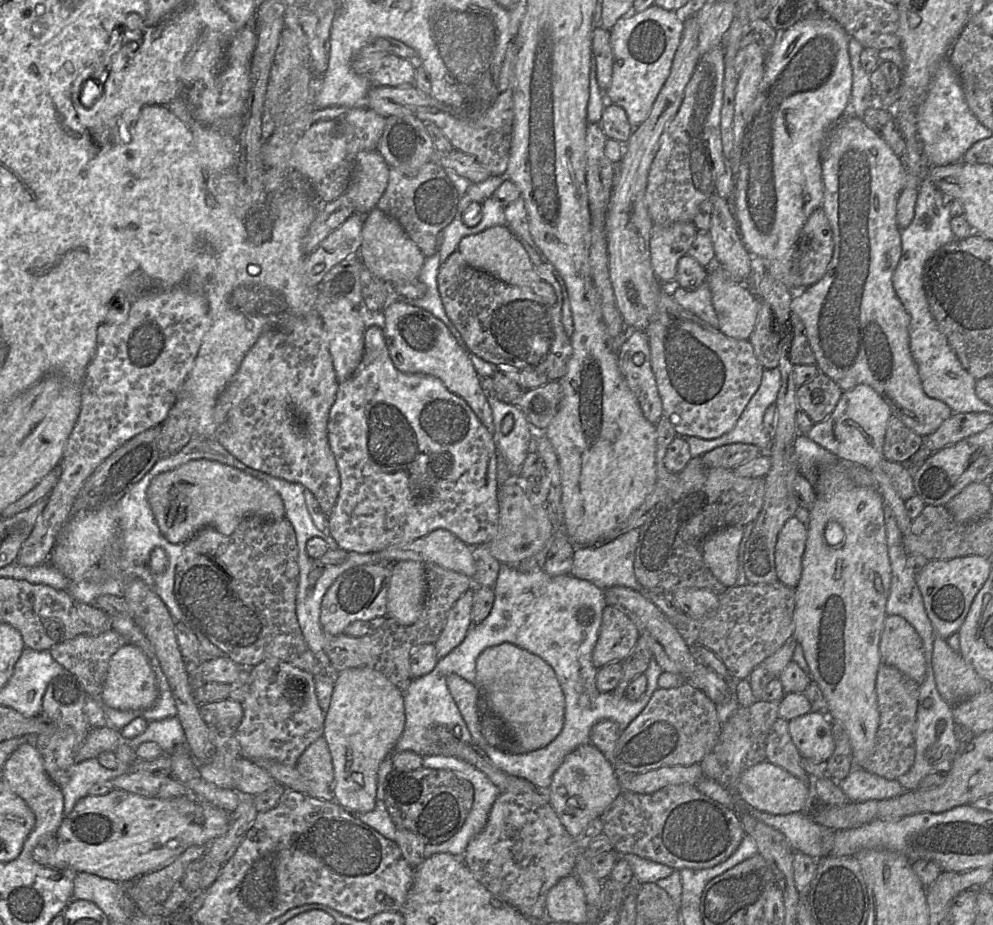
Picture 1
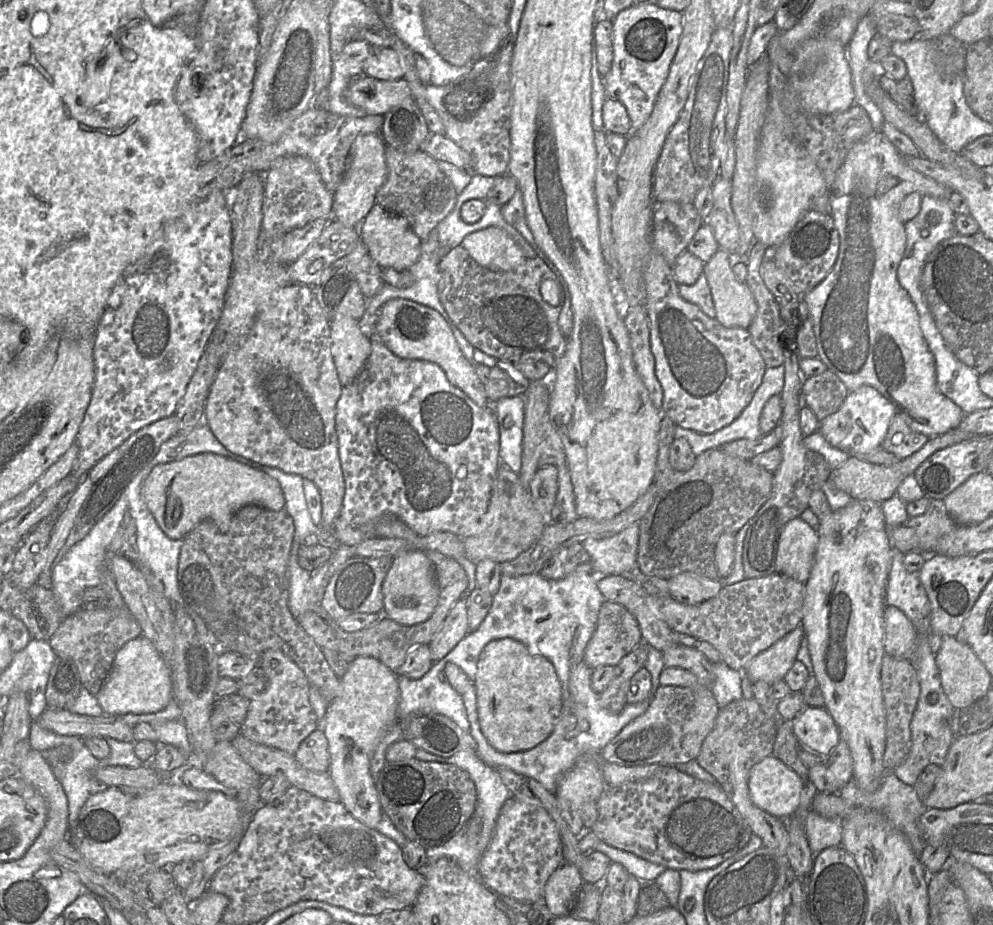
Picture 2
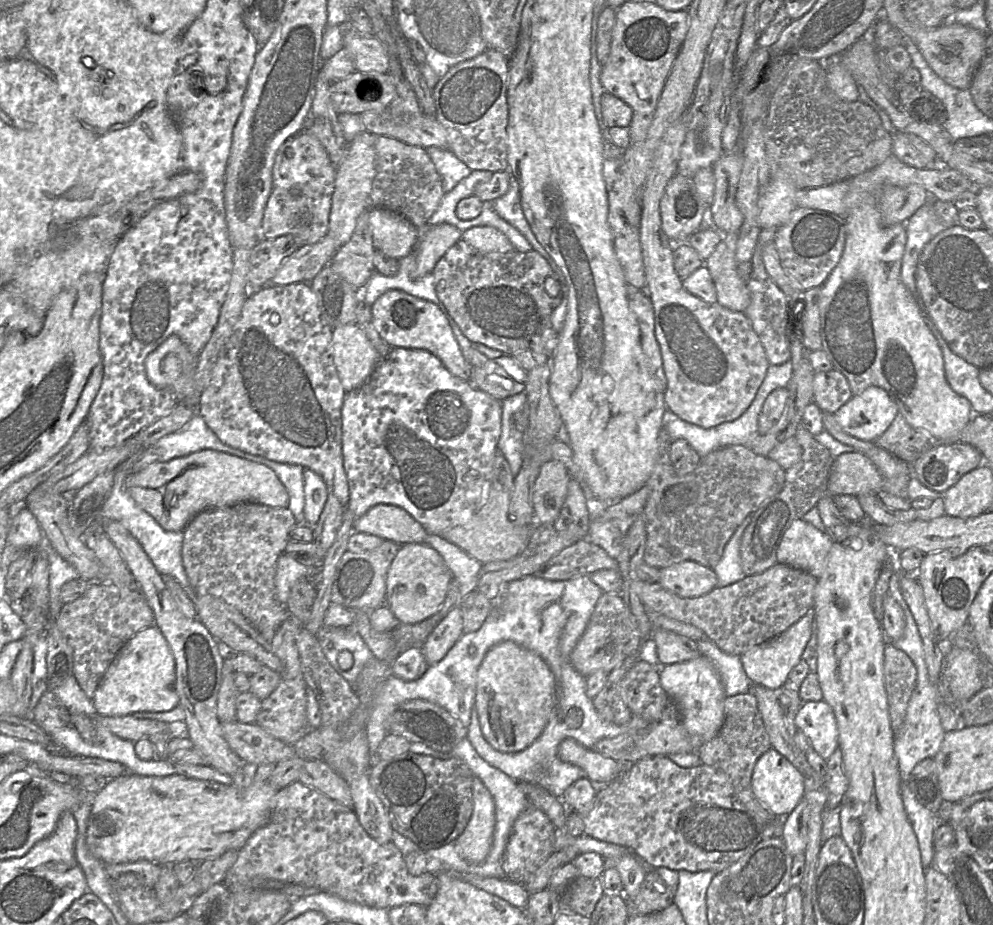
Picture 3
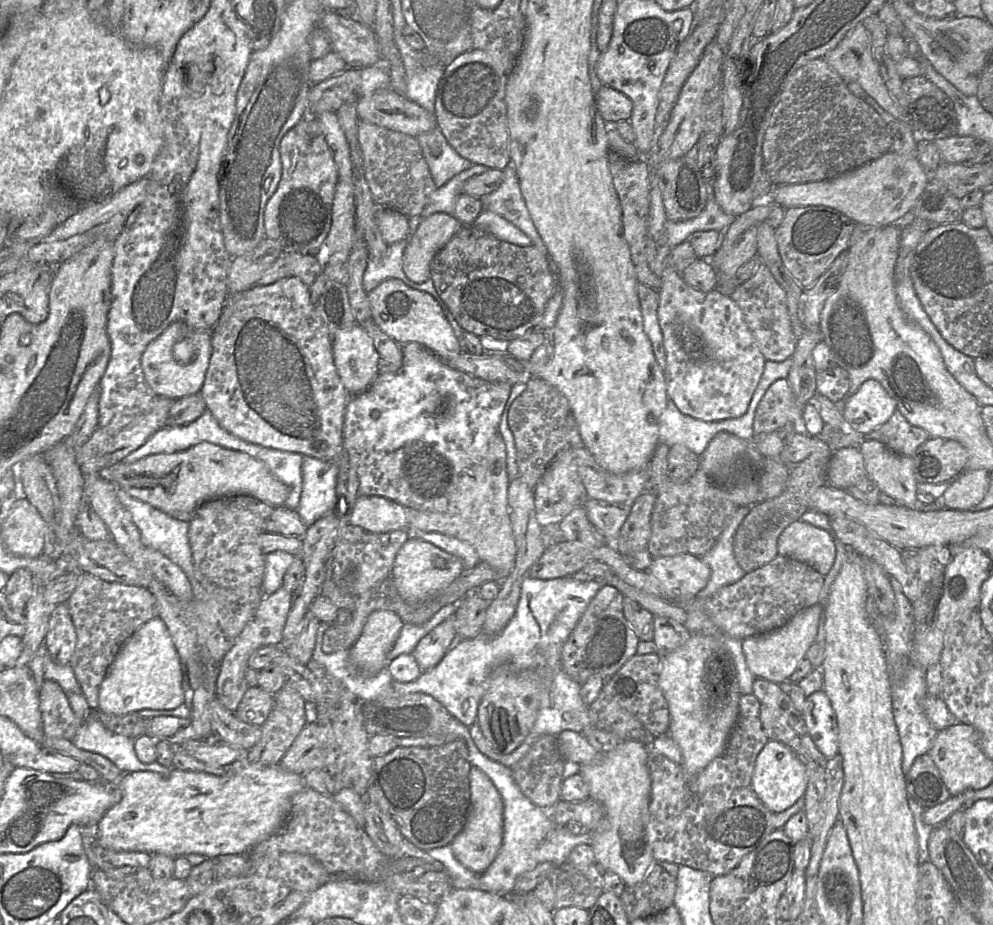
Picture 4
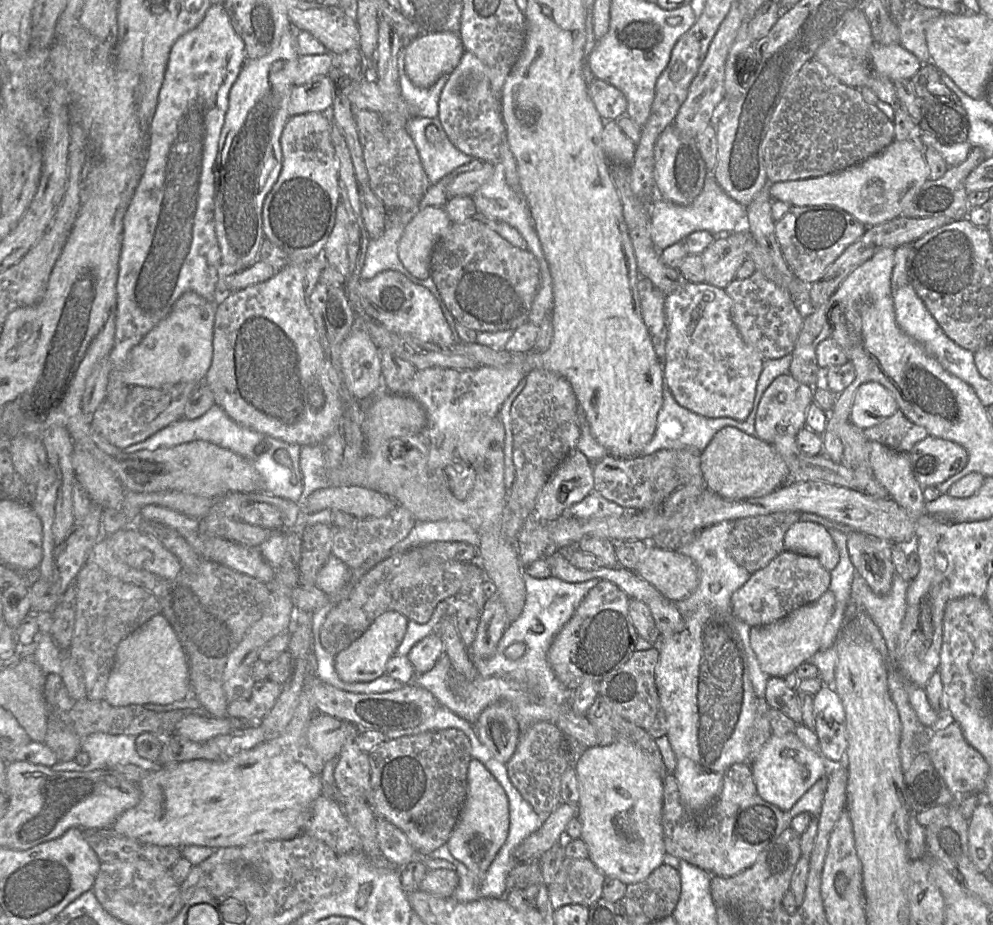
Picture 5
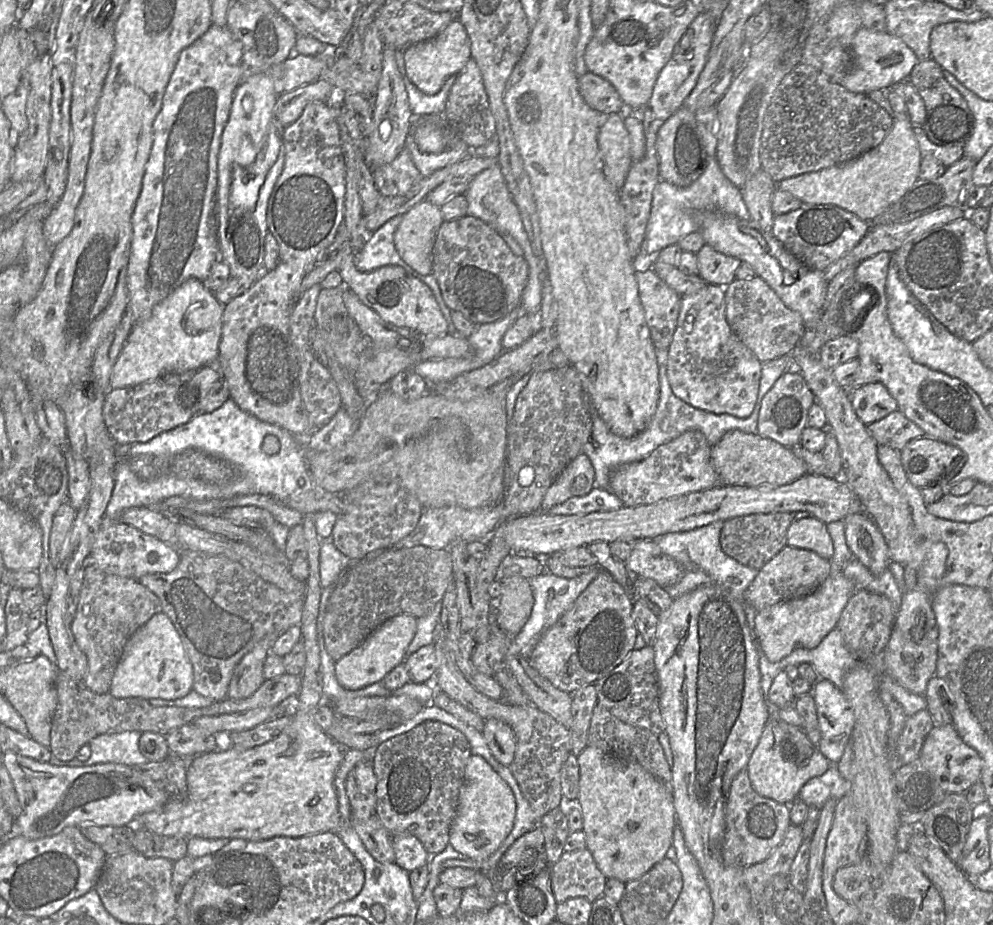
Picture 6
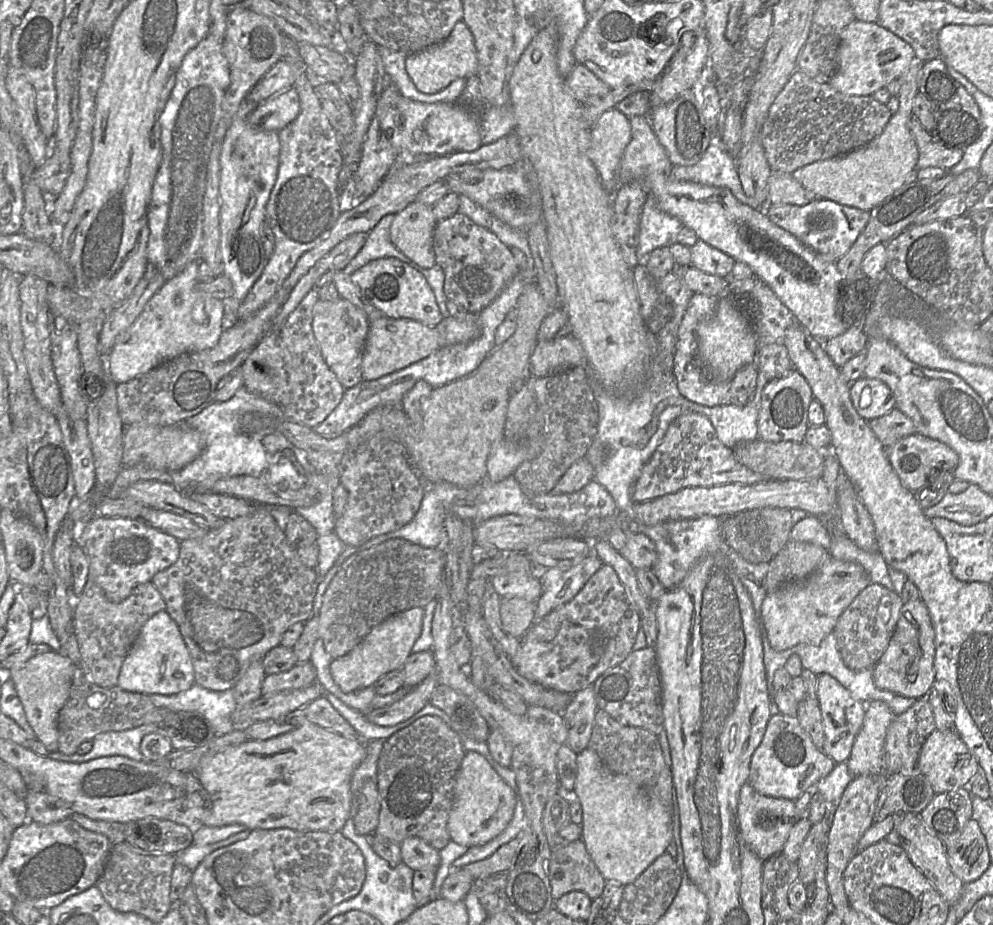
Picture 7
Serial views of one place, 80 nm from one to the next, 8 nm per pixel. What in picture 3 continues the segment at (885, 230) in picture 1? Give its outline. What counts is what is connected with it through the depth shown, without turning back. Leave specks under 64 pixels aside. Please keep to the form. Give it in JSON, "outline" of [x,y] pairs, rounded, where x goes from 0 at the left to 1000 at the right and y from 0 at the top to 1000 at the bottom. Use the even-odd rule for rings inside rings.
{"outline":[[[899,166],[894,169],[884,179],[873,184],[859,192],[857,197],[857,205],[851,214],[851,219],[855,227],[851,236],[852,257],[850,270],[845,284],[840,289],[833,303],[827,309],[825,331],[826,364],[828,378],[833,383],[835,389],[839,395],[839,399],[847,402],[853,409],[858,423],[858,427],[866,426],[875,417],[887,418],[892,422],[894,426],[901,432],[904,439],[905,446],[918,462],[923,465],[931,466],[939,475],[939,477],[942,477],[943,479],[962,479],[964,478],[964,470],[968,468],[968,466],[973,462],[973,459],[977,456],[981,449],[979,438],[974,430],[963,425],[956,416],[952,404],[949,379],[942,363],[936,355],[928,332],[922,322],[923,320],[919,319],[907,304],[906,290],[912,264],[912,249],[910,242],[891,243],[888,240],[886,229],[882,224],[878,209],[889,199],[897,199],[905,202],[912,202],[916,199],[924,199],[934,206],[936,212],[942,212],[943,214],[952,218],[960,218],[967,209],[980,205],[981,202],[980,198],[964,184],[955,182],[953,179],[950,179],[949,177],[943,178],[941,182],[923,183],[907,175]]]}

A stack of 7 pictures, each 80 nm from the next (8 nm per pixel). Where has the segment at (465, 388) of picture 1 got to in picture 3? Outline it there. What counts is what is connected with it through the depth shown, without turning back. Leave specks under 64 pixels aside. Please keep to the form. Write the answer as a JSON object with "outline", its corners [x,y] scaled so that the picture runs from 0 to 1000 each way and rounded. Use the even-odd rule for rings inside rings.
{"outline":[[[394,312],[385,318],[373,333],[379,357],[395,376],[429,378],[442,387],[454,404],[474,412],[475,396],[467,386],[449,343],[437,328],[404,314]]]}

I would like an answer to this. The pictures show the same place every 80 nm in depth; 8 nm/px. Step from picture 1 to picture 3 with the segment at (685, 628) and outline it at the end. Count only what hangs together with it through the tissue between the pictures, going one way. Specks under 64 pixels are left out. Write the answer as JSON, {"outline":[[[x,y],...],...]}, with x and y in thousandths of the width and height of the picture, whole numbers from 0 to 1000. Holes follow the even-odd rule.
{"outline":[[[781,609],[771,617],[751,623],[714,641],[687,646],[668,636],[665,630],[640,627],[640,640],[653,662],[661,662],[702,678],[728,705],[744,708],[792,682],[813,663],[818,662],[824,626],[815,619]]]}

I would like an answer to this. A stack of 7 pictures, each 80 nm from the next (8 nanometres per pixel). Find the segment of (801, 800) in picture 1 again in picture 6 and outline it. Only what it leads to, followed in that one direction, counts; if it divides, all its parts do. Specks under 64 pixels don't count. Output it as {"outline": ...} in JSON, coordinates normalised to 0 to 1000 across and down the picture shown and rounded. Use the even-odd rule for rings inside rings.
{"outline":[[[774,776],[751,831],[757,852],[764,859],[796,870],[811,846],[830,837],[836,826],[808,787],[785,776]]]}

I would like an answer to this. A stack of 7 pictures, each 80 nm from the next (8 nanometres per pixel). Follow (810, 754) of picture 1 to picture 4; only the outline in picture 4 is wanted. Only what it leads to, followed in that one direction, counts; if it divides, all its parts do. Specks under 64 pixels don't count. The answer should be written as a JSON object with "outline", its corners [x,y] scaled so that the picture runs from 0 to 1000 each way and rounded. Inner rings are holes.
{"outline":[[[828,745],[812,755],[808,774],[813,792],[829,817],[836,821],[843,816],[843,778],[836,756]]]}

